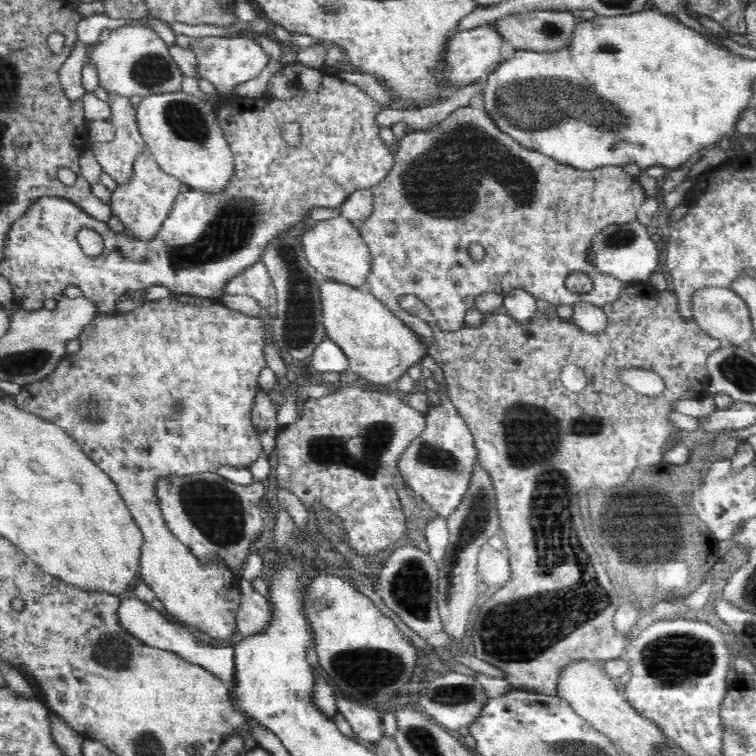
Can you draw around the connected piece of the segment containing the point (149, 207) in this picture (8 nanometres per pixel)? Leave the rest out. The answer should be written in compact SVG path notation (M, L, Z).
M150 150L141 152L134 162L134 174L126 183L118 184L110 198L112 215L116 215L125 228L134 232L138 240L151 241L160 232L163 220L170 214L176 196L182 192L182 182L164 173L156 160L151 156Z

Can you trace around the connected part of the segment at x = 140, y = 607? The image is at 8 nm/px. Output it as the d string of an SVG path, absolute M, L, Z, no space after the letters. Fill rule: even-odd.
M124 598L117 610L118 624L126 632L129 632L134 639L142 641L144 645L148 645L159 650L172 652L178 657L187 660L192 664L197 664L206 671L211 672L226 684L227 690L232 692L234 689L234 664L235 664L235 648L232 646L211 646L210 644L201 644L191 633L186 632L185 628L180 628L176 624L170 623L170 620L164 619L160 612L150 607L148 603L142 602L136 598Z

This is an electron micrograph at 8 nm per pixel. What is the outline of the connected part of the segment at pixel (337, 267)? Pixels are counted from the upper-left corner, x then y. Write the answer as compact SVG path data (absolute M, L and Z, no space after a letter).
M340 215L329 220L318 221L312 230L308 230L302 236L301 244L309 266L320 276L354 288L366 287L365 280L370 270L369 249L362 241L356 224L347 218Z

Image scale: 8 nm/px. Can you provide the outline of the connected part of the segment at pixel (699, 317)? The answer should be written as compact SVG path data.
M700 287L691 296L691 310L693 310L693 319L698 326L711 336L720 339L724 344L746 345L750 336L752 336L752 322L750 320L750 311L746 306L746 301L738 296L731 287Z

